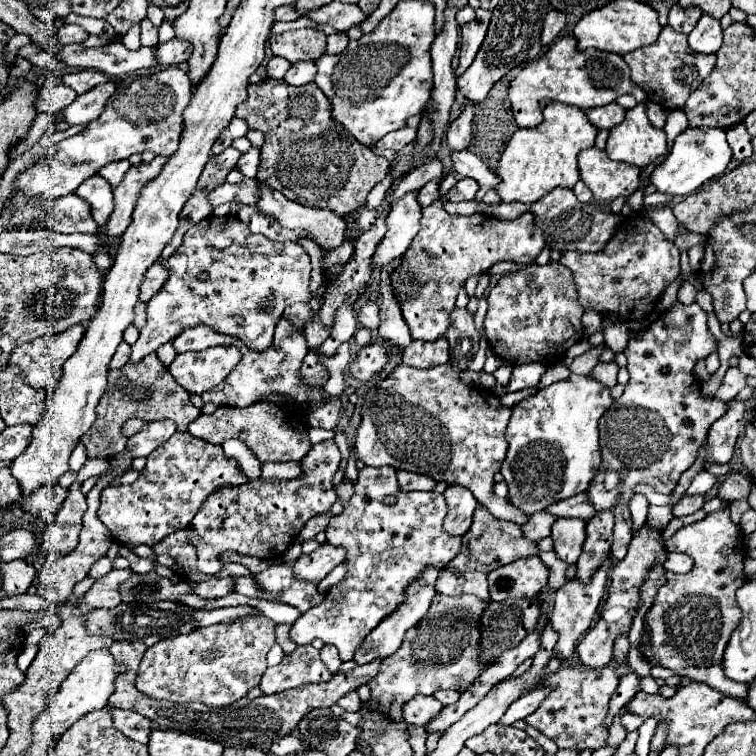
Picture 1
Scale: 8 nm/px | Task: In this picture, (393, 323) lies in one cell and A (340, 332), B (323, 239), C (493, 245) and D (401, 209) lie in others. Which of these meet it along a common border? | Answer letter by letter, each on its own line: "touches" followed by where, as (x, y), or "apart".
A: apart
B: apart
C: touches (396, 300)
D: touches (390, 262)

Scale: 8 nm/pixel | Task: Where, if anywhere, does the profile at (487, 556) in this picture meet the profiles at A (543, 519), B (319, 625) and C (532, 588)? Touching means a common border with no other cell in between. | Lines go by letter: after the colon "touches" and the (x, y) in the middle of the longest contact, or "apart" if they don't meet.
A: touches (524, 536)
B: touches (456, 554)
C: touches (513, 561)

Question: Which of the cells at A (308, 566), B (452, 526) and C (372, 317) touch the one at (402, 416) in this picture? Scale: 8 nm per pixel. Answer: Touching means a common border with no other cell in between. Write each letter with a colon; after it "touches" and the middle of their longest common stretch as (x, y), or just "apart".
A: apart
B: touches (468, 489)
C: apart

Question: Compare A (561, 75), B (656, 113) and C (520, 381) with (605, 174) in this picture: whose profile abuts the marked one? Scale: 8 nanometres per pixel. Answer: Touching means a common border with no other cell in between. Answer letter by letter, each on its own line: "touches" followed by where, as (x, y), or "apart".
A: apart
B: apart
C: apart

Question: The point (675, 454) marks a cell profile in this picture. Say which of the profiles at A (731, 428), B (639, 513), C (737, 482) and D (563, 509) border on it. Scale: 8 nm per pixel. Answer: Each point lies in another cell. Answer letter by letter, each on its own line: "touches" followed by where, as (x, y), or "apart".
A: touches (715, 421)
B: touches (631, 513)
C: apart
D: touches (590, 502)

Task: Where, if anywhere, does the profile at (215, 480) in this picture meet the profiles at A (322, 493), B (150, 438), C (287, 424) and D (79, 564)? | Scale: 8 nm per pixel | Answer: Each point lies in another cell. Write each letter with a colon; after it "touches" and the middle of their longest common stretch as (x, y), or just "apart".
A: touches (214, 492)
B: touches (160, 444)
C: touches (203, 439)
D: touches (98, 516)

